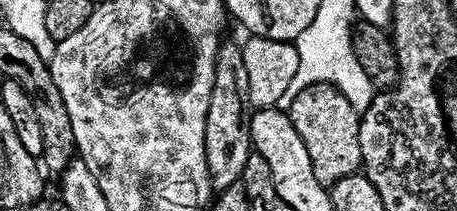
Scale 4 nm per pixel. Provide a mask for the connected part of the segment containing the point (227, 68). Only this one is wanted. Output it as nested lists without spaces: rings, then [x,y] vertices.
[[[223,39],[216,54],[216,78],[212,86],[212,98],[208,98],[208,118],[204,122],[204,150],[208,162],[210,186],[215,193],[239,183],[244,174],[244,162],[248,162],[250,143],[250,117],[252,109],[248,98],[248,70],[244,67],[242,44]]]

